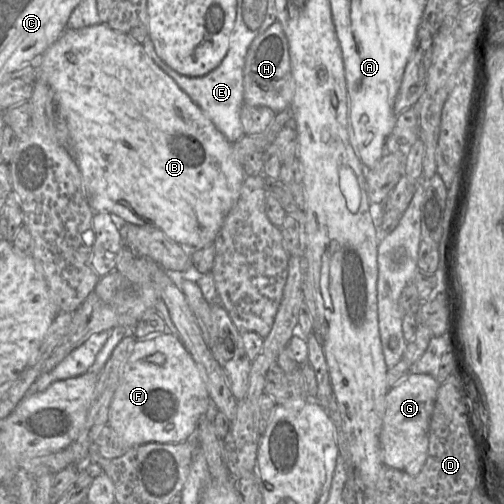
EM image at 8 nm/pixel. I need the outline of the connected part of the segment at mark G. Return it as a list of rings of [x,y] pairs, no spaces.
[[[411,373],[407,379],[390,388],[380,433],[383,464],[417,476],[428,458],[429,427],[440,384],[432,374]]]

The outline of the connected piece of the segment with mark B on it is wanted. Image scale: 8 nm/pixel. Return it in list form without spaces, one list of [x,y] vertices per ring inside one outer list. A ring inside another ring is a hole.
[[[105,24],[80,29],[67,29],[36,61],[38,75],[43,75],[54,92],[55,111],[64,120],[73,148],[73,159],[82,175],[84,194],[93,212],[117,215],[125,222],[139,226],[151,226],[161,230],[170,240],[186,249],[198,249],[214,242],[221,224],[236,203],[246,177],[230,143],[205,115],[200,107],[164,73],[146,54],[141,43],[128,35],[115,31]]]

